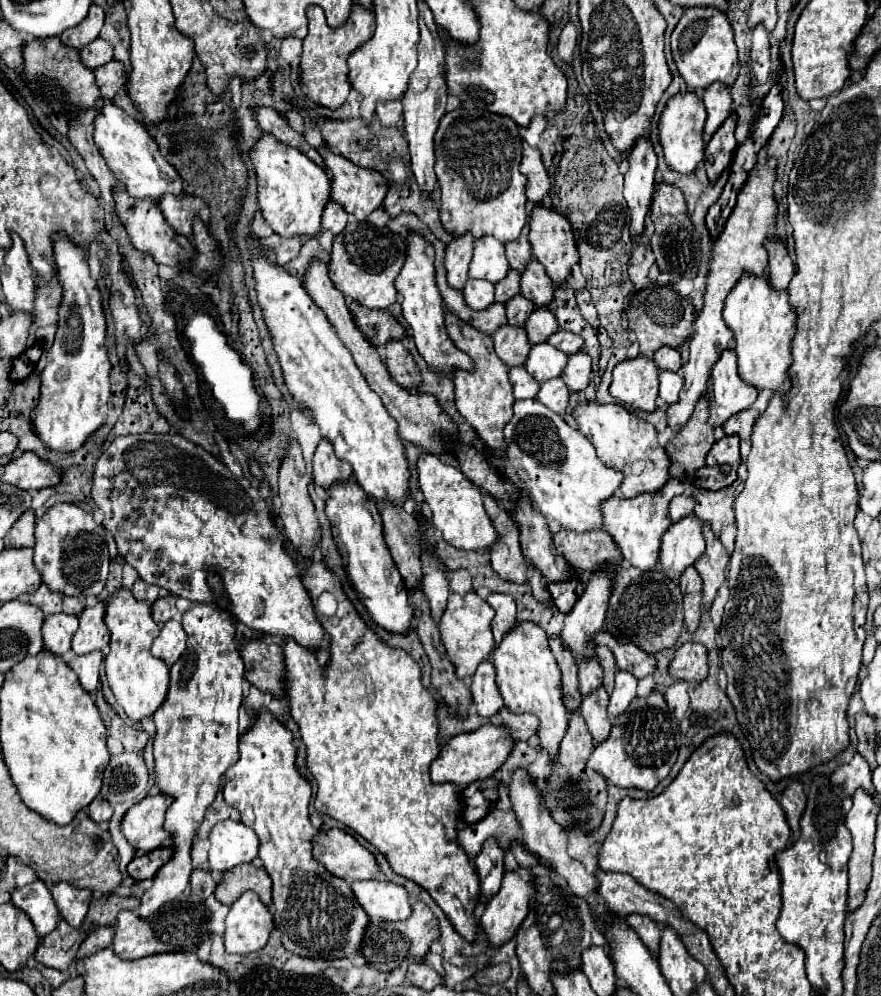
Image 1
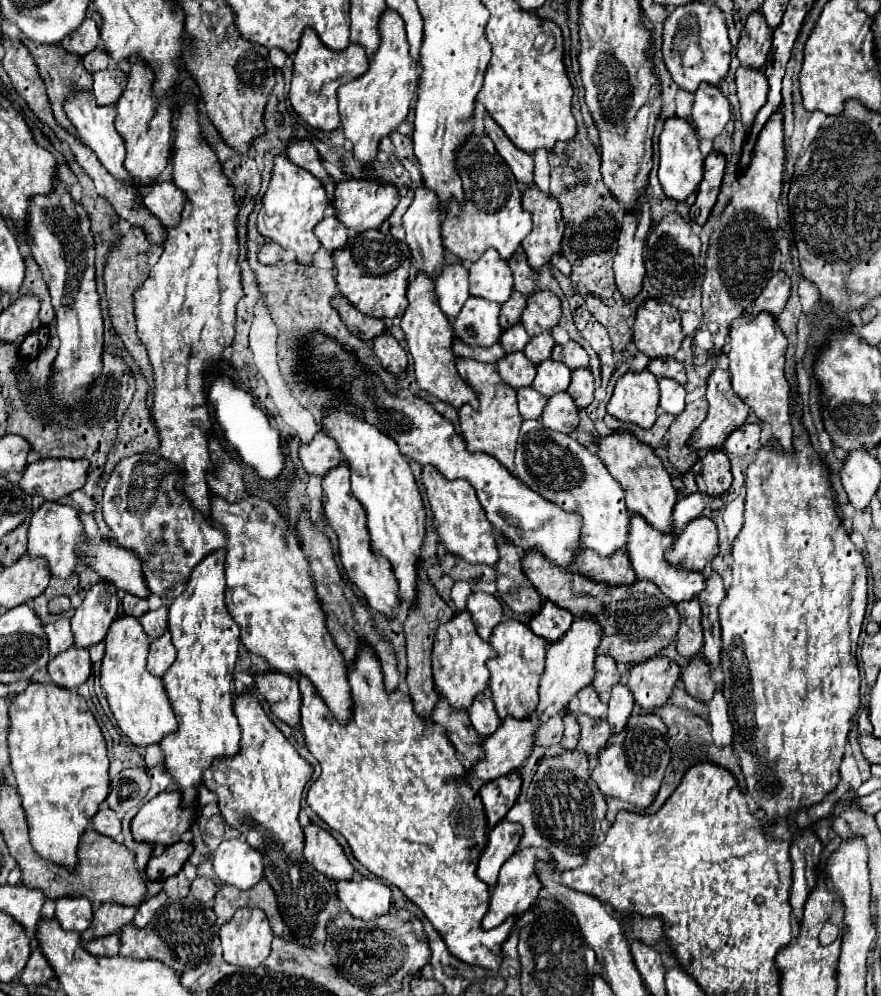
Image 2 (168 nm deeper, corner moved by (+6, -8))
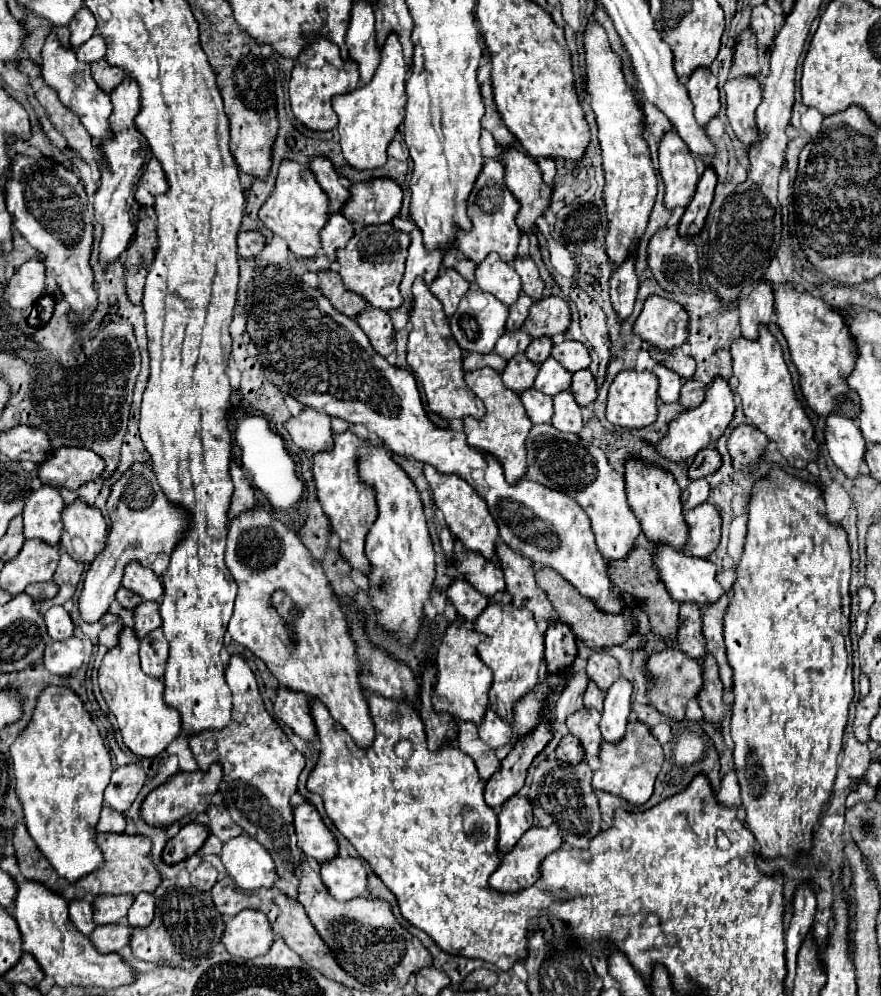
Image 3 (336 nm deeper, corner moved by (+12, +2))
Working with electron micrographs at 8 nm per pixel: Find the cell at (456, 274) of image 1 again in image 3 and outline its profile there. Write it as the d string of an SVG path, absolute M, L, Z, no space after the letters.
M443 269L437 279L429 285L431 293L443 303L443 311L447 313L447 317L451 317L461 301L461 297L467 293L469 289L469 281L465 277L461 277L455 269Z

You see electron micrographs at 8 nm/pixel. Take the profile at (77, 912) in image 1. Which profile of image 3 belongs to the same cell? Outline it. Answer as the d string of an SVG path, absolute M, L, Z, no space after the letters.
M87 899L71 901L71 903L69 903L69 919L71 919L71 923L73 923L83 935L89 935L89 933L95 929L91 901L87 901Z

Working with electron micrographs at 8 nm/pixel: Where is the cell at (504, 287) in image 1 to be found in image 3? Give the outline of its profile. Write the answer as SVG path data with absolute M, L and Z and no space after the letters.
M519 293L517 301L509 307L509 317L507 317L507 331L515 331L515 329L521 329L523 321L527 319L527 311L529 307L533 305L533 301L525 295L525 293Z

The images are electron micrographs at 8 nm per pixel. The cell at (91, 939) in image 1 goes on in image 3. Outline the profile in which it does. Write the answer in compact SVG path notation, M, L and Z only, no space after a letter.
M111 923L111 925L97 925L95 931L89 935L91 943L101 953L113 953L119 951L129 943L131 929L125 923Z

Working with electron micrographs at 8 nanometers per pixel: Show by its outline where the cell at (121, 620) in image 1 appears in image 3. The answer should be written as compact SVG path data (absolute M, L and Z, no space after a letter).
M131 627L119 631L119 641L111 647L99 667L99 687L109 711L119 723L123 743L137 757L157 757L181 733L181 715L167 707L161 693L163 681L149 677L139 667L139 639Z

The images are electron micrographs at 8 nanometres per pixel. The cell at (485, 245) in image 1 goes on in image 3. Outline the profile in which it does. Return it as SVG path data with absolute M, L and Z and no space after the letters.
M489 253L485 261L475 267L475 285L481 291L495 295L505 305L513 305L521 291L521 281L513 265L501 261L497 253Z

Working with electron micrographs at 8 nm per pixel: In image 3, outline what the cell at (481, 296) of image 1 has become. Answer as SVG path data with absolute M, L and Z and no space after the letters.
M471 287L465 297L461 299L457 311L453 313L453 317L449 319L453 337L457 339L459 347L463 351L475 351L475 353L491 353L497 339L505 333L505 319L507 319L507 305L501 305L501 301L497 301L493 295Z

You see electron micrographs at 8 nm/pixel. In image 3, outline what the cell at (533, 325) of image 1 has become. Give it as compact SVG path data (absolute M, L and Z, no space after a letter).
M537 337L537 339L533 339L533 341L529 343L525 355L527 355L533 363L539 365L539 363L543 363L543 361L549 357L551 347L553 347L551 337Z

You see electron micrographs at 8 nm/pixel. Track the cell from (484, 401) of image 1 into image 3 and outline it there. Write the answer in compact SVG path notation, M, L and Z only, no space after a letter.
M489 367L477 371L465 371L465 383L485 403L485 417L463 419L467 441L471 447L483 449L493 457L497 457L505 469L507 481L515 483L525 475L525 437L531 429L531 421L519 401L519 395L507 389L501 381L501 375Z

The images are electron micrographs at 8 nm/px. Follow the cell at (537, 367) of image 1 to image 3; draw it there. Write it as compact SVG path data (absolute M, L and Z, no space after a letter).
M547 357L541 365L539 365L539 373L535 377L535 385L537 391L545 393L545 395L555 395L559 391L565 391L571 387L571 373L553 357Z

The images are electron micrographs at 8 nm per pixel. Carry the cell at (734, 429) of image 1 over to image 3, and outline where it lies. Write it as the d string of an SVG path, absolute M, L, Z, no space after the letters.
M739 425L737 429L731 431L729 435L729 455L733 459L733 467L741 469L743 465L749 465L749 463L755 463L761 455L761 451L765 449L767 445L767 437L765 433L761 433L759 429L755 429L753 425Z

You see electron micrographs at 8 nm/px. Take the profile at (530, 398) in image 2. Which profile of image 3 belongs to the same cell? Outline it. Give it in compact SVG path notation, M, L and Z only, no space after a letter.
M527 389L527 393L521 393L521 403L531 419L531 423L549 423L553 415L553 403L551 397L537 391L537 389Z

